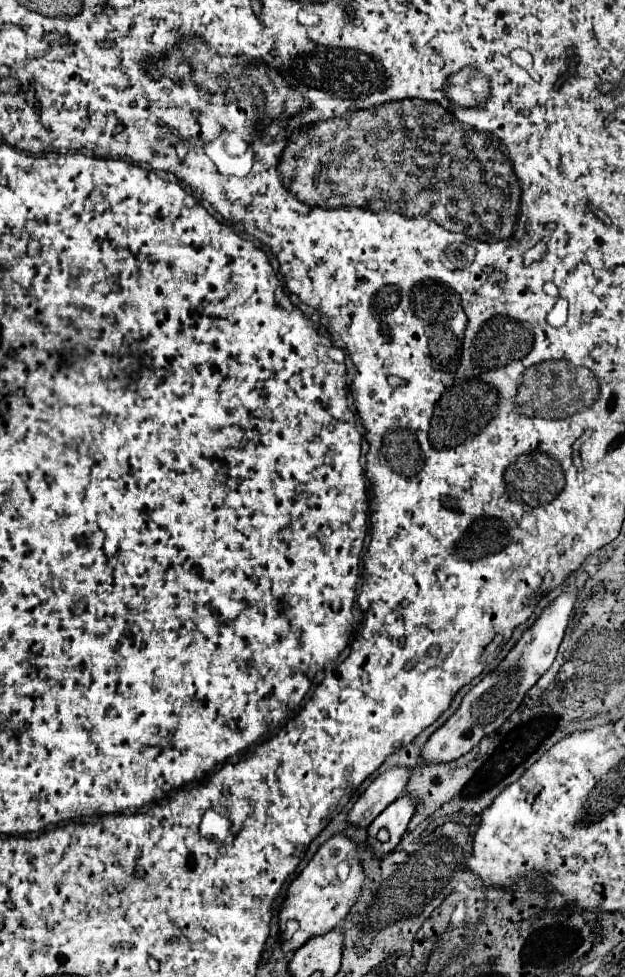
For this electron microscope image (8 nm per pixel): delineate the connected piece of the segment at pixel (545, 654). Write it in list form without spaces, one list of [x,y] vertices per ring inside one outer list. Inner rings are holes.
[[[572,587],[564,591],[560,597],[556,597],[548,607],[544,607],[536,623],[522,633],[520,641],[510,649],[506,659],[496,667],[498,673],[486,675],[478,685],[474,685],[468,691],[468,695],[464,695],[458,711],[438,731],[434,731],[428,743],[422,747],[422,757],[426,763],[442,763],[442,761],[446,763],[462,757],[474,745],[478,745],[482,737],[496,731],[512,715],[514,709],[518,709],[518,705],[522,703],[530,687],[542,677],[542,673],[550,669],[558,653],[558,647],[562,643],[564,631],[568,627],[576,597],[578,597],[578,589]]]

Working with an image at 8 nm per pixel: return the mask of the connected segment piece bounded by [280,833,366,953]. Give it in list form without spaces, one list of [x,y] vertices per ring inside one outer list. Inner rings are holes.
[[[336,833],[324,845],[320,845],[320,849],[310,859],[310,863],[304,867],[304,871],[292,881],[292,885],[288,889],[288,897],[280,907],[280,925],[286,925],[288,919],[298,919],[300,927],[292,935],[292,939],[288,939],[282,945],[282,951],[286,951],[286,953],[296,951],[310,937],[322,935],[322,933],[334,929],[350,913],[350,909],[358,901],[358,895],[362,893],[362,885],[366,881],[366,871],[364,871],[360,859],[354,855],[354,851],[356,851],[356,841],[346,837],[344,833]],[[342,861],[348,861],[348,865],[350,865],[348,877],[344,881],[340,881],[340,875],[338,875],[338,863],[342,863]]]

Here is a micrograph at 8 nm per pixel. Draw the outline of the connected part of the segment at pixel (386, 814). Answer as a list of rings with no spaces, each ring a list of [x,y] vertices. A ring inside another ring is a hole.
[[[402,795],[394,803],[390,803],[388,809],[384,809],[370,823],[370,827],[368,827],[368,843],[372,845],[372,851],[374,851],[376,857],[384,857],[388,851],[392,851],[398,845],[398,841],[406,833],[406,825],[410,823],[410,819],[414,815],[414,807],[418,807],[418,799],[414,799],[410,795]],[[384,827],[390,831],[390,839],[386,843],[378,845],[376,835]]]

